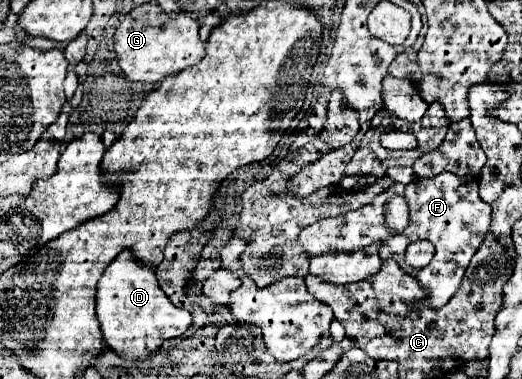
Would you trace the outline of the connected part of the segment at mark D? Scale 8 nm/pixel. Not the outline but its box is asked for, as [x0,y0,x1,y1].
[97,250,191,358]

